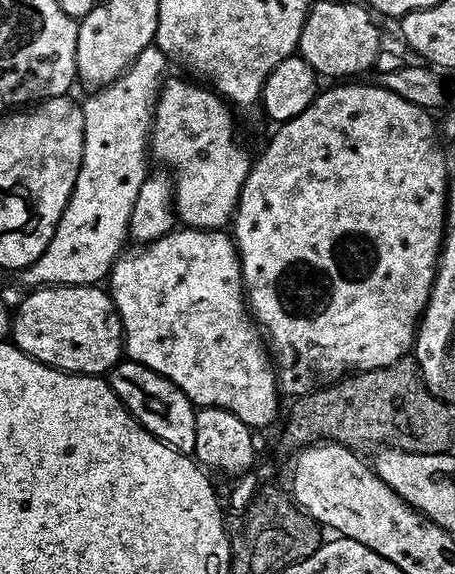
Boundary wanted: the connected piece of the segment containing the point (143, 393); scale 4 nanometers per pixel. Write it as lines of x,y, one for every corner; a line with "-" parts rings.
122,360
107,375
109,387
117,394
117,399
129,409
133,419
147,432
151,432
161,442
166,442
181,454
192,455
195,448
195,407
189,397
171,380
159,376
151,368
138,362

